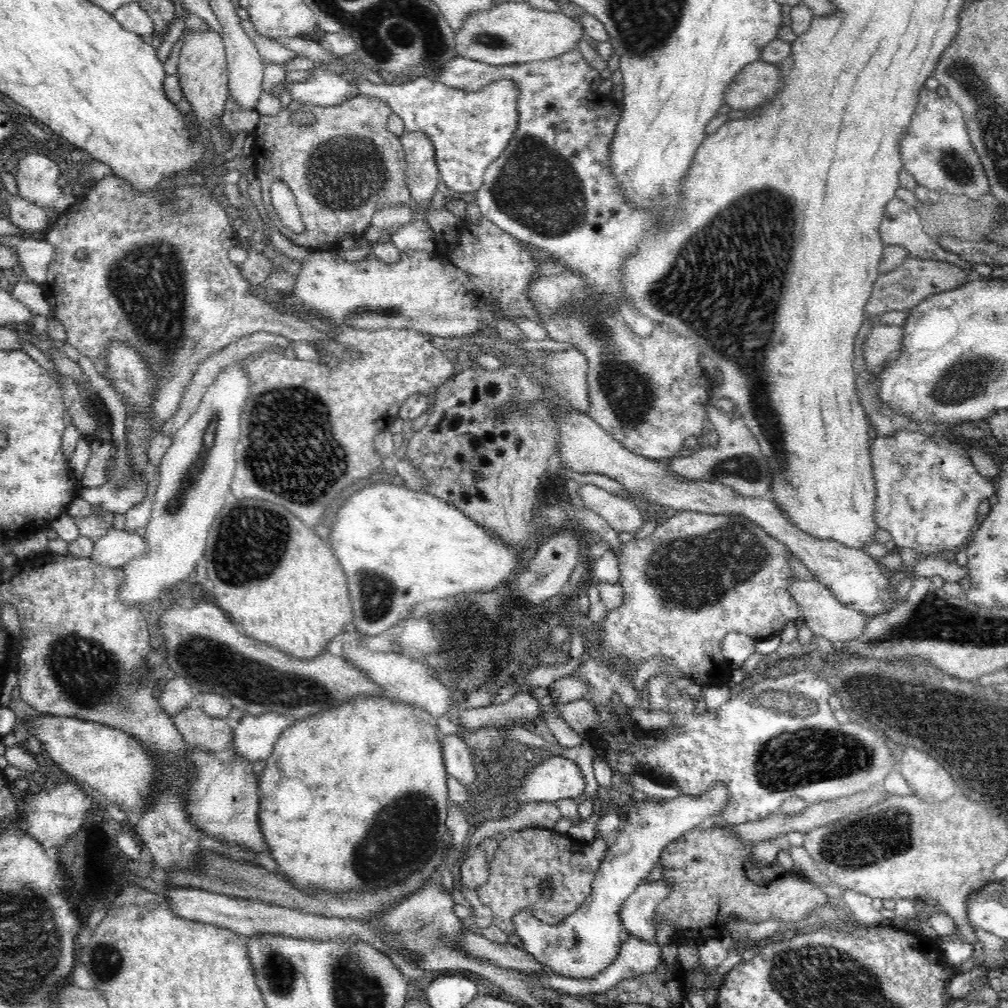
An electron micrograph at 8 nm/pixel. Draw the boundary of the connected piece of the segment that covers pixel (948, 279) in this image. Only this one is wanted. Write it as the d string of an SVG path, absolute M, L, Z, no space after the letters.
M908 256L892 272L878 275L872 288L872 294L870 294L870 300L864 306L864 312L866 311L872 316L879 316L884 312L890 312L890 310L910 310L930 295L960 288L962 284L966 284L967 276L975 277L961 267L949 264L948 261L920 260Z

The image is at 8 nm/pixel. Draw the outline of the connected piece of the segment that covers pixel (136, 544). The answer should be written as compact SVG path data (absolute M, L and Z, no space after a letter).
M112 529L94 542L92 561L105 567L122 567L148 550L144 535Z

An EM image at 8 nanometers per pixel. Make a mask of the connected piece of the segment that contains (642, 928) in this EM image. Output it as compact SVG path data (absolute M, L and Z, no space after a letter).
M665 880L640 883L620 912L625 932L648 944L657 944L654 915L657 914L657 907L674 891L674 886L673 882Z

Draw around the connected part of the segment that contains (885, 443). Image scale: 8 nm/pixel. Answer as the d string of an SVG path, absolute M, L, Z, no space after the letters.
M900 430L888 438L875 436L870 457L877 487L874 519L891 533L897 548L912 548L917 556L956 550L976 526L980 502L997 494L996 481L978 472L961 441Z

